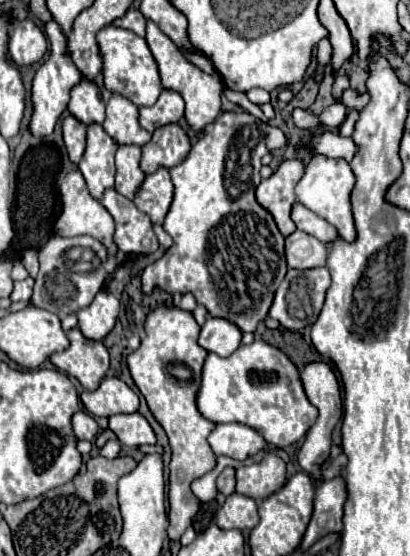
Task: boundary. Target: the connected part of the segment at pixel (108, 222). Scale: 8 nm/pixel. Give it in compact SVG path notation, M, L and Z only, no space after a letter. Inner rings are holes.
M71 171L65 181L61 183L61 199L63 199L63 211L59 215L59 219L55 221L55 231L57 235L63 237L75 237L75 235L91 235L95 239L99 239L111 257L117 255L117 247L113 243L113 231L115 231L115 221L111 217L111 213L95 199L89 195L87 191L87 183L81 175L81 171Z

